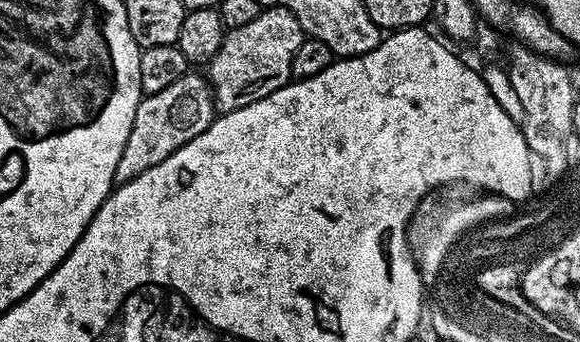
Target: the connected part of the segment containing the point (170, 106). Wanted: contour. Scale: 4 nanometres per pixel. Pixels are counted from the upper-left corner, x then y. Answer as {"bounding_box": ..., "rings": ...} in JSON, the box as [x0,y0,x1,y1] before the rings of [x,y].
{"bounding_box":[112,70,216,185],"rings":[[[190,70],[176,82],[151,96],[143,95],[139,104],[134,105],[132,126],[126,130],[124,150],[118,153],[116,174],[112,180],[115,185],[132,182],[144,170],[160,166],[164,158],[176,154],[180,146],[192,142],[216,118],[216,100],[212,95],[211,85],[205,75],[197,76],[197,71]]]}

